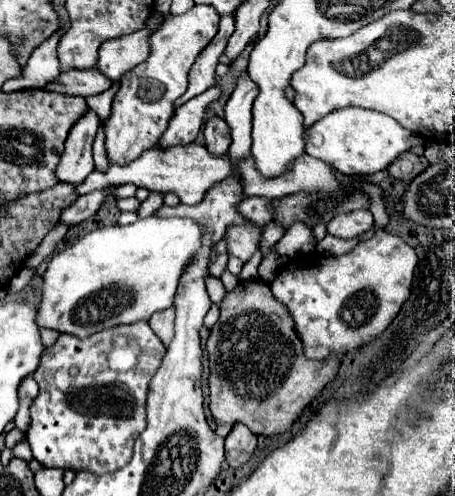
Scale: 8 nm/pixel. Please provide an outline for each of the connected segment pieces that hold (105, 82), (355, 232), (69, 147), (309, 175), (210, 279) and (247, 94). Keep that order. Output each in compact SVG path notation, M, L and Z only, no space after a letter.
M81 70L81 72L61 72L57 80L49 82L43 86L43 90L65 94L65 96L95 96L101 94L111 86L111 80L105 78L101 72L91 70Z
M353 210L347 214L335 216L327 224L327 232L337 238L357 238L357 236L365 234L367 230L371 230L373 224L375 224L375 220L369 210Z
M89 108L85 116L81 116L81 120L77 120L77 124L71 128L65 140L65 152L57 168L57 178L61 182L81 184L89 176L89 172L95 168L93 156L91 156L91 144L95 140L95 132L99 124L101 120L97 112Z
M309 154L301 156L293 168L285 176L265 178L253 168L253 158L245 160L239 168L243 180L245 196L269 196L269 198L283 198L295 192L315 192L321 188L339 188L339 182L331 174L331 168Z
M207 272L207 276L205 276L205 286L207 286L207 292L209 292L209 298L211 298L211 302L215 302L215 304L219 304L221 300L223 300L223 296L225 296L225 286L221 284L221 280L219 278L215 278L215 276L211 276L209 272Z
M243 74L237 80L237 88L225 104L225 122L229 124L233 138L229 146L229 160L233 168L237 168L237 164L245 160L251 150L251 106L255 98L257 84L253 84L253 80L249 80L249 76Z

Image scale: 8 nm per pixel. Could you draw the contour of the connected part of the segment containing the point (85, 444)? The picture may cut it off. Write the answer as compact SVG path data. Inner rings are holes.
M147 322L107 328L103 332L95 332L87 338L77 338L69 334L61 334L57 342L45 348L41 356L41 366L33 374L39 384L39 396L31 404L31 424L25 432L25 438L33 450L33 458L41 462L45 468L61 468L61 470L87 470L93 474L107 474L123 468L133 456L133 444L141 430L145 430L145 398L147 386L157 372L161 358L165 356L163 342L153 334ZM117 336L127 336L139 344L141 354L139 362L133 370L125 374L117 374L107 366L107 352L113 346Z

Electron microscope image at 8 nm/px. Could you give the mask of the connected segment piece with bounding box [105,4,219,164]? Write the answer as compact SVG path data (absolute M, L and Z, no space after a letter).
M197 4L181 16L169 14L149 38L149 58L121 78L121 88L113 98L111 116L105 122L105 148L109 160L125 164L145 148L155 146L175 114L175 100L187 90L187 74L195 58L219 30L219 14L207 4Z

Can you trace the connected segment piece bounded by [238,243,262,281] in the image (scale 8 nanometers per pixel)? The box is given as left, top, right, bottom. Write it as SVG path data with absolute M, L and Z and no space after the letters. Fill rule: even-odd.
M260 243L254 257L252 257L248 262L244 264L242 271L238 276L239 281L254 280L255 278L258 278L257 268L262 260L262 252L259 248L260 248Z

